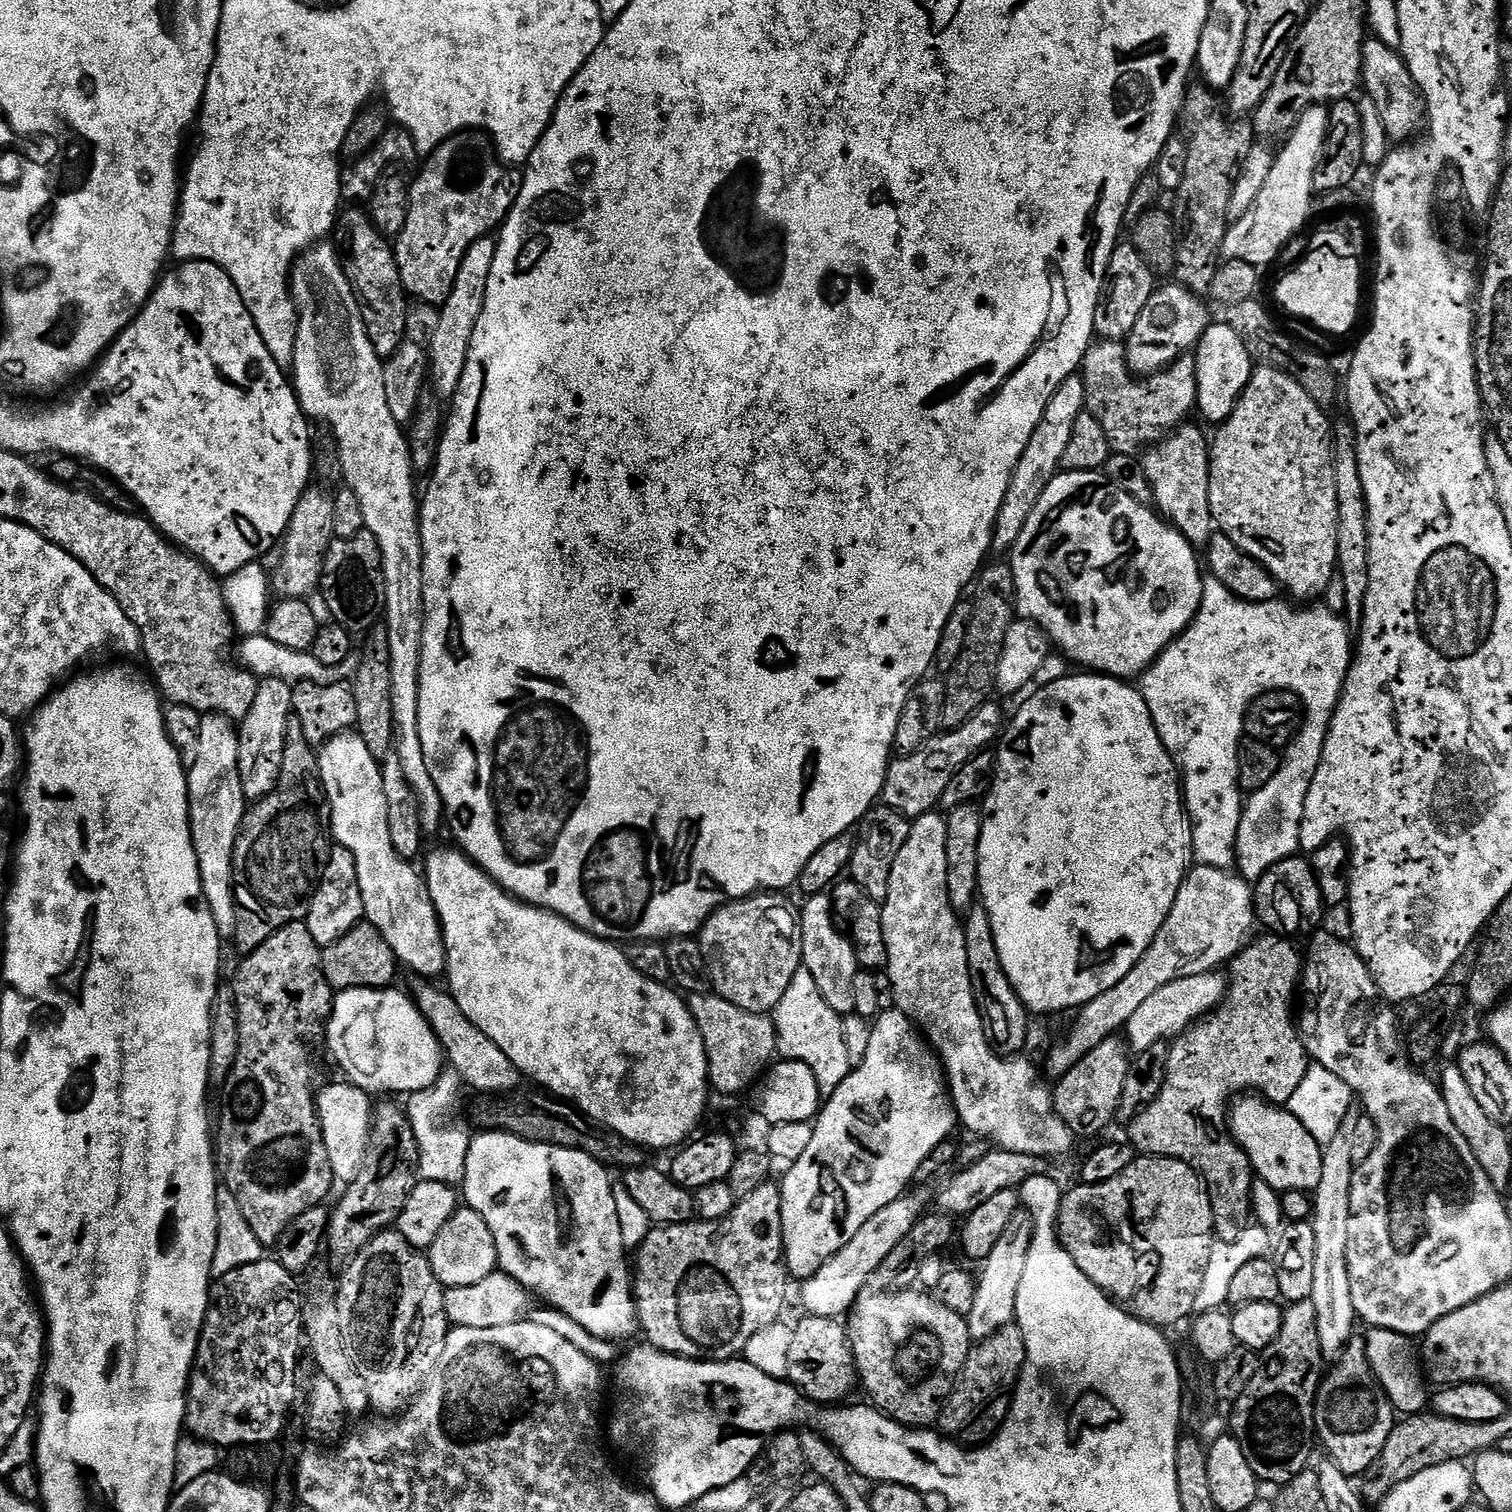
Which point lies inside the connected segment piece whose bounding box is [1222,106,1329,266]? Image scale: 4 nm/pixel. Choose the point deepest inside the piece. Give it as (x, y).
(1281, 210)

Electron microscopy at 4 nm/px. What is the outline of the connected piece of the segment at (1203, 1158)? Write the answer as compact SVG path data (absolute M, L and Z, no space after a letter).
M1271 934L1263 935L1257 935L1248 947L1232 957L1232 980L1230 976L1230 983L1226 988L1226 1003L1223 1005L1225 1008L1213 1011L1207 1018L1193 1024L1181 1036L1171 1041L1166 1082L1158 1098L1154 1098L1154 1102L1150 1102L1150 1106L1141 1110L1127 1125L1127 1143L1131 1144L1137 1153L1181 1160L1197 1172L1208 1187L1214 1218L1212 1230L1215 1239L1221 1244L1229 1244L1238 1239L1249 1228L1252 1216L1254 1173L1247 1154L1232 1139L1226 1127L1226 1113L1229 1111L1230 1101L1241 1094L1259 1094L1270 1104L1287 1105L1294 1090L1298 1090L1298 1086L1302 1084L1302 1078L1308 1073L1310 1063L1308 1051L1300 1041L1293 1009L1292 1012L1288 1009L1288 999L1291 998L1296 983L1300 984L1302 980L1301 949L1296 949L1291 939Z

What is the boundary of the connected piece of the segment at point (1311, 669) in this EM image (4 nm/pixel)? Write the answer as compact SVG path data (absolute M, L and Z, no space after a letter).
M1205 575L1198 614L1160 659L1139 677L1138 691L1144 696L1154 726L1182 779L1185 812L1191 822L1192 858L1199 867L1229 871L1235 863L1237 826L1242 810L1239 749L1244 736L1244 718L1249 705L1264 693L1293 692L1301 702L1302 723L1296 737L1287 745L1286 755L1300 756L1300 788L1310 790L1310 782L1324 753L1330 722L1344 692L1348 668L1352 665L1354 640L1348 637L1350 625L1343 615L1325 606L1308 607L1312 606L1297 606L1284 598L1266 602L1240 600L1218 578Z

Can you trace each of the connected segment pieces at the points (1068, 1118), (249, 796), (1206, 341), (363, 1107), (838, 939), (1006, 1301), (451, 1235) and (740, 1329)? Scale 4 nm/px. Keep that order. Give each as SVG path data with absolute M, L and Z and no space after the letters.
M1118 1036L1108 1037L1057 1081L1053 1091L1056 1112L1069 1124L1074 1136L1081 1139L1096 1136L1117 1119L1131 1061L1125 1041Z
M273 676L260 680L258 698L250 708L250 714L239 725L240 749L238 750L238 770L242 778L245 801L255 802L269 796L280 782L284 765L284 748L288 745L288 721L293 719L293 685L287 680Z
M1212 322L1196 343L1194 355L1198 382L1196 407L1199 415L1204 415L1212 426L1219 426L1226 418L1230 418L1234 406L1250 382L1254 371L1253 353L1249 352L1245 340L1228 323Z
M347 1082L332 1084L329 1088L321 1087L316 1097L316 1113L320 1115L322 1138L326 1142L326 1154L330 1154L332 1175L344 1186L359 1174L364 1164L374 1115L373 1101L368 1100L371 1100L369 1093Z
M819 892L817 896L807 897L803 902L804 913L801 911L798 916L804 955L802 967L810 970L810 974L814 974L814 982L818 982L818 990L822 990L822 998L826 998L830 1007L840 1013L841 1017L851 1016L856 1011L854 1004L854 978L858 971L856 949L834 919L832 897L828 892Z
M1028 1211L1016 1212L1014 1218L1002 1235L997 1245L983 1261L982 1274L979 1273L974 1296L973 1309L967 1316L970 1336L975 1343L980 1343L992 1337L998 1330L1015 1321L1019 1283L1022 1282L1026 1267L1027 1255L1030 1252L1030 1242L1033 1240L1033 1220Z
M467 1206L457 1207L456 1215L432 1245L426 1250L426 1255L438 1282L445 1289L461 1288L462 1286L478 1286L482 1278L497 1271L496 1247L494 1234L490 1234L490 1226L486 1226L486 1218Z
M769 1182L758 1186L754 1194L743 1197L736 1208L721 1220L700 1220L691 1224L665 1224L656 1226L640 1243L634 1256L634 1299L636 1301L636 1318L639 1331L651 1347L659 1352L669 1352L671 1356L684 1356L687 1360L730 1360L739 1357L744 1351L746 1342L758 1334L758 1330L766 1330L771 1324L781 1319L780 1311L784 1308L784 1299L788 1296L788 1280L790 1273L784 1259L784 1230L782 1228L782 1194L780 1184Z

